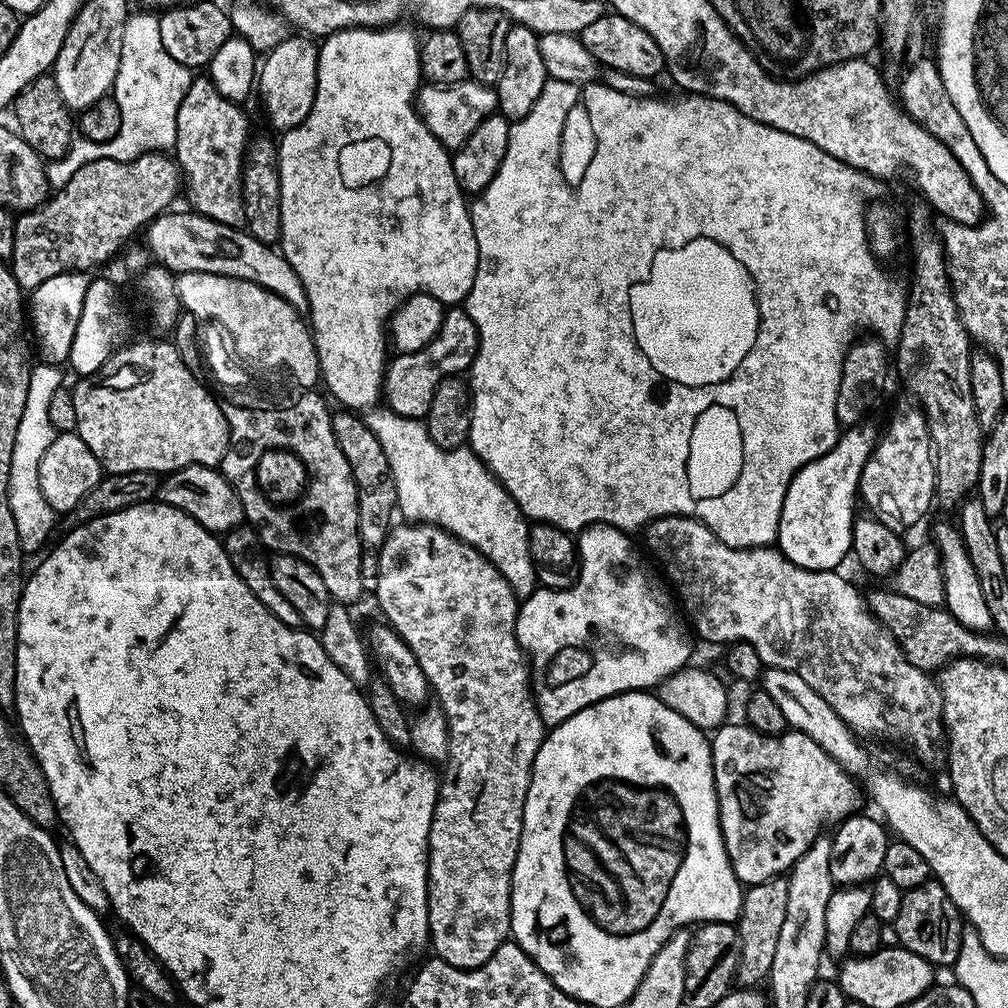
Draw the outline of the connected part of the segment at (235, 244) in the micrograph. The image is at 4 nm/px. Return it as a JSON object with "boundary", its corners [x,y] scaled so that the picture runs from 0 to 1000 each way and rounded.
{"boundary":[[[168,208],[146,223],[145,245],[150,251],[150,257],[156,263],[166,266],[172,272],[203,270],[236,276],[244,280],[252,280],[252,276],[258,274],[278,282],[282,288],[286,288],[294,296],[294,281],[298,277],[296,272],[292,272],[292,264],[284,260],[281,250],[269,242],[256,240],[256,236],[249,234],[245,228],[217,222],[199,214],[193,208],[175,209]]]}

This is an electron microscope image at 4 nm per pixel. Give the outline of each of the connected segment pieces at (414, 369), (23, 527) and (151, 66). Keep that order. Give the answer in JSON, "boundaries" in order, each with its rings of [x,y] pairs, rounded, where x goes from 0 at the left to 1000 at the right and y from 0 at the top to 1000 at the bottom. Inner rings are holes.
{"boundaries":[[[[448,304],[440,311],[438,327],[419,347],[398,349],[384,358],[379,397],[384,405],[404,417],[421,417],[431,395],[431,387],[444,373],[456,373],[468,364],[476,342],[474,327],[459,304]]],[[[37,360],[30,371],[30,391],[26,391],[26,408],[22,411],[22,420],[18,422],[18,438],[14,438],[14,458],[10,462],[10,506],[14,510],[14,522],[18,522],[18,534],[25,549],[36,548],[43,542],[58,516],[52,507],[50,498],[42,490],[38,478],[38,462],[46,442],[58,432],[52,423],[52,396],[54,387],[62,384],[61,366],[54,361]]],[[[147,10],[142,11],[137,13],[136,16],[135,13],[128,15],[125,26],[121,30],[121,58],[119,59],[113,84],[113,94],[117,101],[117,109],[121,109],[121,129],[117,129],[117,133],[112,139],[103,142],[94,143],[80,135],[72,136],[65,154],[60,155],[56,160],[58,173],[54,175],[54,181],[59,187],[65,185],[65,181],[69,181],[69,177],[89,161],[97,161],[98,159],[131,160],[139,156],[142,151],[174,148],[177,105],[185,93],[188,80],[186,78],[179,79],[175,83],[177,64],[173,62],[173,58],[169,58],[169,54],[165,54],[165,46],[161,46],[158,15],[152,14]]]]}

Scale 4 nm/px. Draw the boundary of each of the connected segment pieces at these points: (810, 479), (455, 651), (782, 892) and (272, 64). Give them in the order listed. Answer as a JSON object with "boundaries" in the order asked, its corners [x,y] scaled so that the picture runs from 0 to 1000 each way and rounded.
{"boundaries":[[[[858,415],[851,421],[840,422],[822,448],[815,450],[815,454],[808,454],[808,458],[796,462],[788,470],[776,498],[776,510],[770,531],[772,546],[781,556],[788,558],[788,562],[796,562],[805,567],[824,567],[832,564],[832,560],[840,552],[842,555],[845,548],[845,518],[851,508],[849,500],[851,504],[853,471],[863,450],[875,436],[874,422],[864,421],[863,417]]],[[[412,518],[398,519],[386,527],[383,538],[377,547],[377,564],[375,565],[375,581],[371,594],[377,598],[381,606],[380,614],[407,641],[411,653],[415,653],[415,661],[419,661],[419,669],[425,674],[428,689],[433,690],[432,697],[440,707],[440,715],[444,717],[444,759],[438,762],[437,786],[433,790],[431,808],[427,815],[427,831],[425,832],[425,927],[427,940],[430,940],[436,951],[441,952],[451,960],[473,960],[478,958],[505,932],[508,923],[508,864],[512,858],[512,848],[516,842],[516,828],[520,818],[520,801],[522,788],[528,771],[528,757],[534,748],[536,738],[542,729],[542,719],[534,708],[532,695],[528,688],[526,660],[516,639],[512,636],[512,609],[514,592],[510,584],[502,577],[502,573],[485,558],[470,542],[458,538],[438,524],[429,520]]],[[[775,867],[755,877],[745,878],[739,884],[734,912],[729,918],[730,932],[734,942],[734,953],[730,956],[729,975],[736,980],[749,980],[757,977],[764,966],[764,958],[768,958],[768,946],[772,939],[772,930],[776,924],[776,914],[780,911],[780,891],[782,890],[782,870]]],[[[288,34],[263,55],[256,69],[254,89],[269,125],[281,133],[296,126],[311,107],[314,91],[316,45],[300,34]]]]}

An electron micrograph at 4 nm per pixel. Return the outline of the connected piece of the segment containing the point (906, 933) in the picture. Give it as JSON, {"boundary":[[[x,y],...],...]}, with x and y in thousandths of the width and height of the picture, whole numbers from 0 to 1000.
{"boundary":[[[927,871],[898,884],[895,891],[895,903],[891,903],[887,920],[890,934],[907,946],[919,950],[926,958],[947,957],[952,945],[952,934],[956,932],[958,924],[952,904],[940,890],[937,880]]]}

